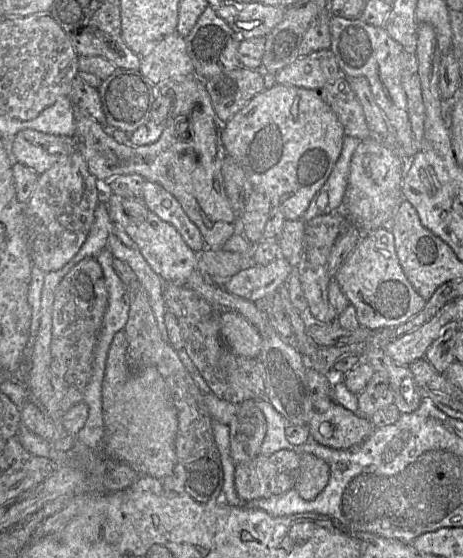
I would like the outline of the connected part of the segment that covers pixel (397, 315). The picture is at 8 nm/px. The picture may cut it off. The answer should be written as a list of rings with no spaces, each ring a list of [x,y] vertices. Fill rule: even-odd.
[[[387,227],[361,235],[334,279],[355,307],[361,327],[379,329],[399,325],[417,314],[426,303],[404,275],[395,251],[393,235]]]

